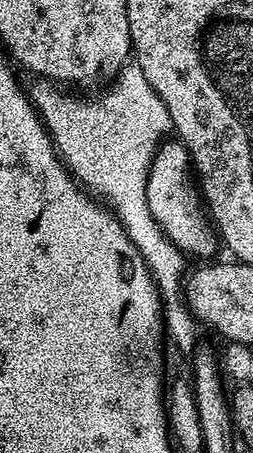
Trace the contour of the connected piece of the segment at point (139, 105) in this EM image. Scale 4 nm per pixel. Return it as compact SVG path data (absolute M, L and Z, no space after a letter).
M127 62L118 69L113 77L110 89L103 96L95 100L81 100L78 96L65 96L65 91L60 90L59 85L41 78L33 81L35 84L28 88L30 103L38 109L42 123L46 125L46 132L54 143L54 149L58 156L70 171L71 176L78 181L83 189L90 195L105 204L114 217L124 226L132 246L144 258L146 269L149 270L154 284L158 287L158 299L162 302L162 330L164 333L164 362L170 368L175 377L186 378L191 375L194 363L194 354L199 351L198 344L199 325L190 313L184 299L184 277L187 275L187 257L179 252L176 245L162 233L162 227L152 218L148 210L148 170L152 166L152 158L156 154L159 144L163 143L171 135L172 125L168 106L148 86L148 78L144 78L144 70L136 62Z

